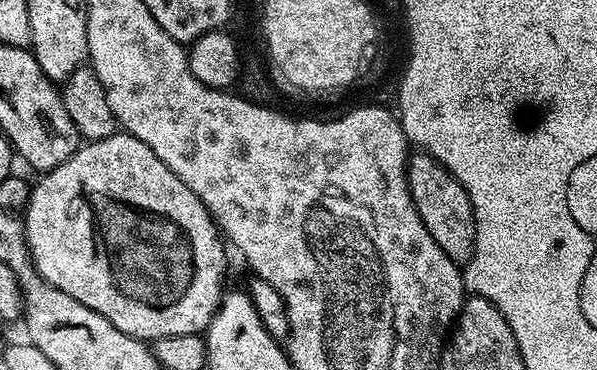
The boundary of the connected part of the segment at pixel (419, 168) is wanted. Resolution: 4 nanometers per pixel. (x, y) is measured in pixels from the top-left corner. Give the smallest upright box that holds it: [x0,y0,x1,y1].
[405,150,475,266]

